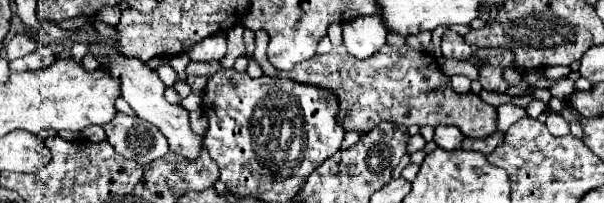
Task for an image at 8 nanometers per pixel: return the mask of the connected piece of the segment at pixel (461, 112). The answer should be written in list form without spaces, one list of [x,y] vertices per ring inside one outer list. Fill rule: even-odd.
[[[255,31],[255,61],[261,65],[263,73],[269,77],[293,79],[309,85],[321,85],[337,93],[341,99],[341,125],[347,131],[367,133],[381,121],[401,123],[401,125],[455,125],[467,137],[485,137],[497,131],[497,109],[481,101],[475,93],[459,94],[453,91],[451,79],[443,79],[439,67],[433,67],[433,57],[421,53],[411,45],[383,45],[375,55],[367,59],[357,59],[347,53],[345,45],[333,47],[327,55],[313,55],[311,59],[299,63],[291,71],[273,69],[267,61],[266,48],[269,36],[265,31]],[[429,69],[437,69],[439,79],[429,77]]]

